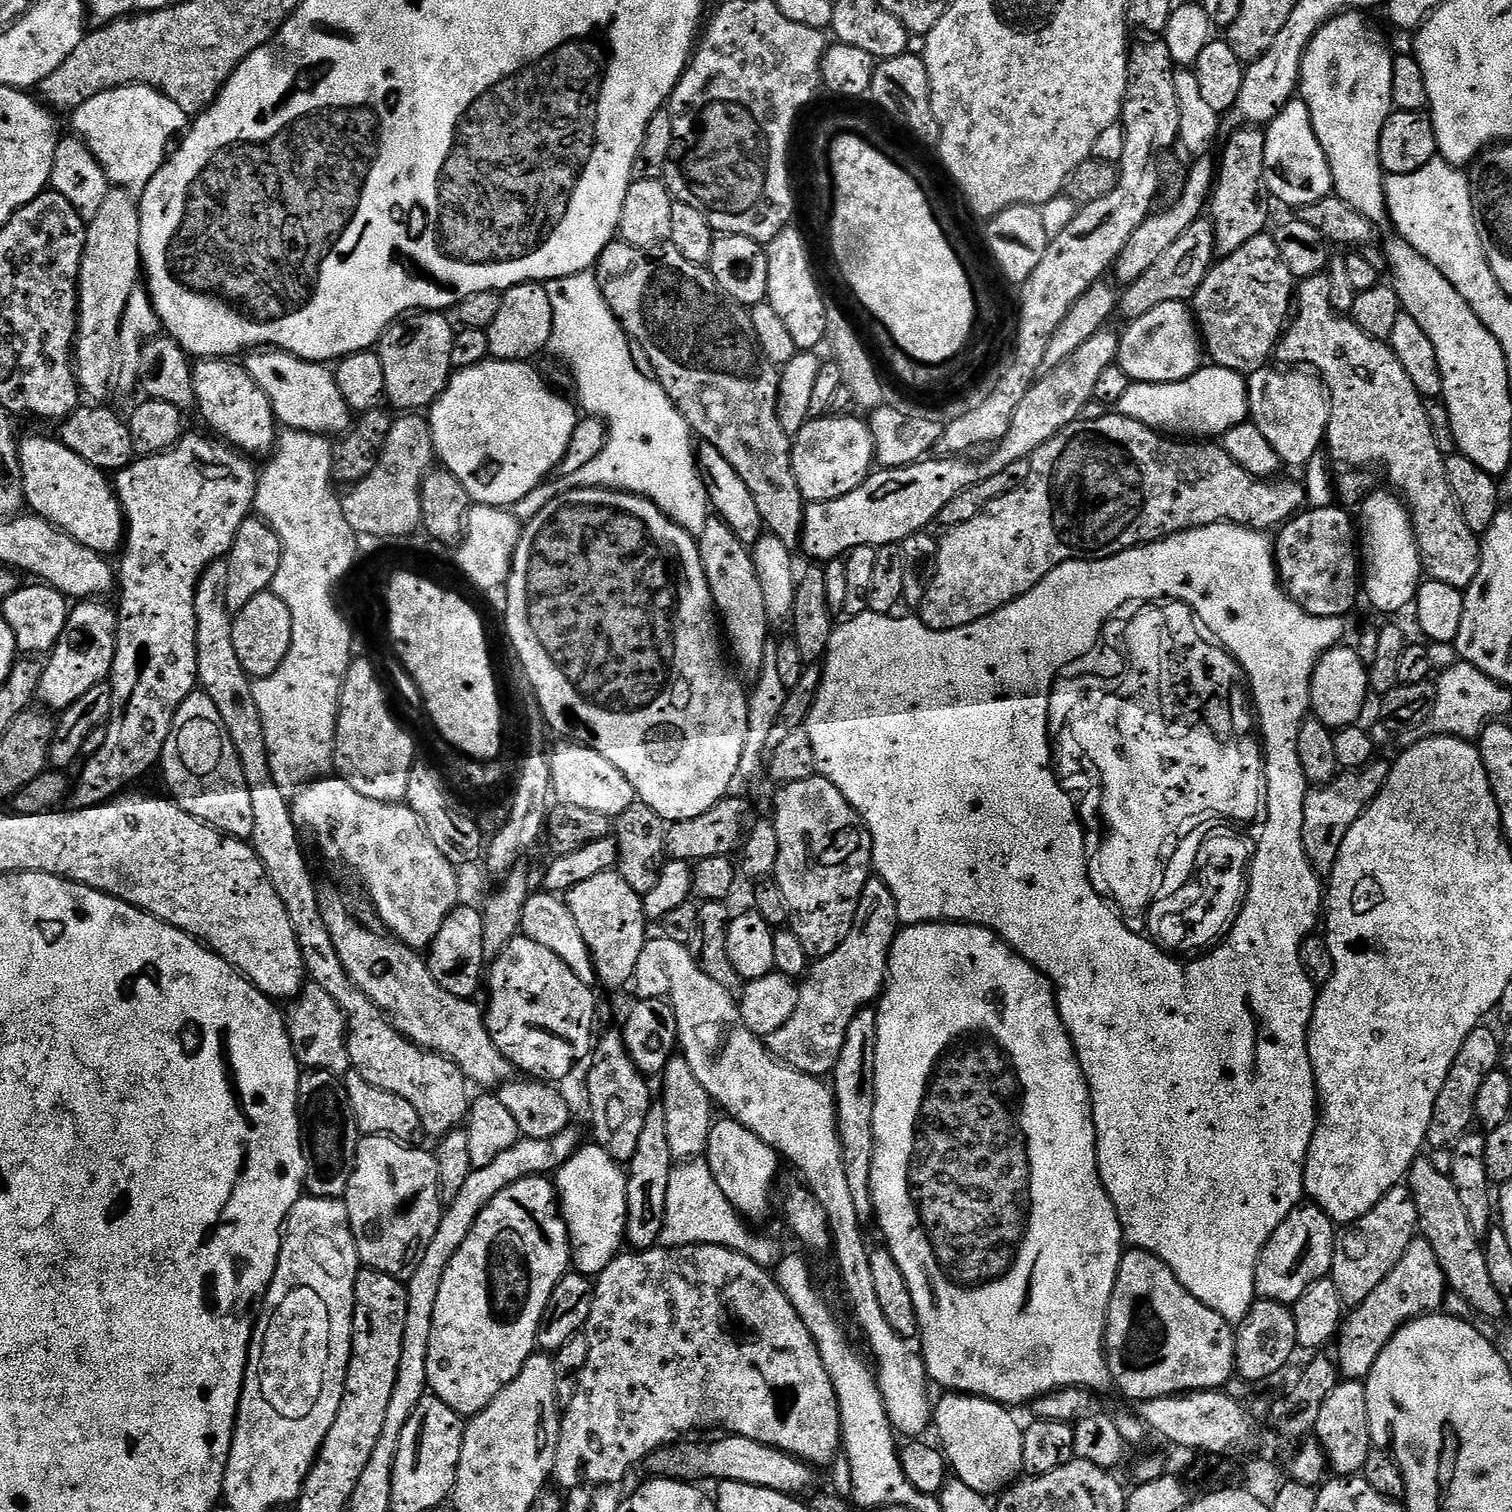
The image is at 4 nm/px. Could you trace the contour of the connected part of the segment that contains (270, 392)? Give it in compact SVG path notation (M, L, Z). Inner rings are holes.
M252 350L247 353L246 367L250 378L262 390L267 398L268 405L276 415L277 421L285 429L294 432L310 432L314 436L325 434L340 434L349 427L350 409L336 385L336 378L331 367L314 360L303 360L297 356L291 356L288 352L279 350Z

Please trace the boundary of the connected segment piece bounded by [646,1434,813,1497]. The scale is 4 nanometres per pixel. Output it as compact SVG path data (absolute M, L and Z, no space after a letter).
M731 1434L723 1438L725 1440L716 1440L705 1448L700 1444L684 1444L685 1442L659 1448L657 1452L652 1452L648 1456L646 1468L649 1468L652 1471L651 1475L656 1478L671 1478L685 1482L733 1480L794 1497L804 1494L800 1492L811 1486L813 1469L797 1456L766 1446L754 1438L742 1438Z

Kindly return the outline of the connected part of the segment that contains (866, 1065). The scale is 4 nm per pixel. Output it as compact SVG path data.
M864 1008L850 1022L850 1030L846 1030L846 1042L842 1042L842 1054L838 1054L836 1069L830 1074L832 1095L836 1098L836 1129L840 1135L840 1145L844 1148L844 1169L846 1182L850 1182L850 1198L854 1198L854 1210L858 1210L858 1218L862 1222L873 1219L872 1201L868 1190L868 1169L872 1166L872 1115L876 1101L874 1074L876 1073L876 1043L878 1042L878 1018L876 1008Z

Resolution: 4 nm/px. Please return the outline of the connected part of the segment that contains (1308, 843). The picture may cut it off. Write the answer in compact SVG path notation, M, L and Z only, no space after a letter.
M1369 762L1363 768L1345 771L1337 775L1331 784L1313 787L1305 795L1302 810L1302 846L1304 855L1308 857L1308 863L1313 869L1331 869L1344 833L1350 830L1350 826L1354 826L1356 819L1384 789L1384 783L1388 780L1389 765L1376 763Z

